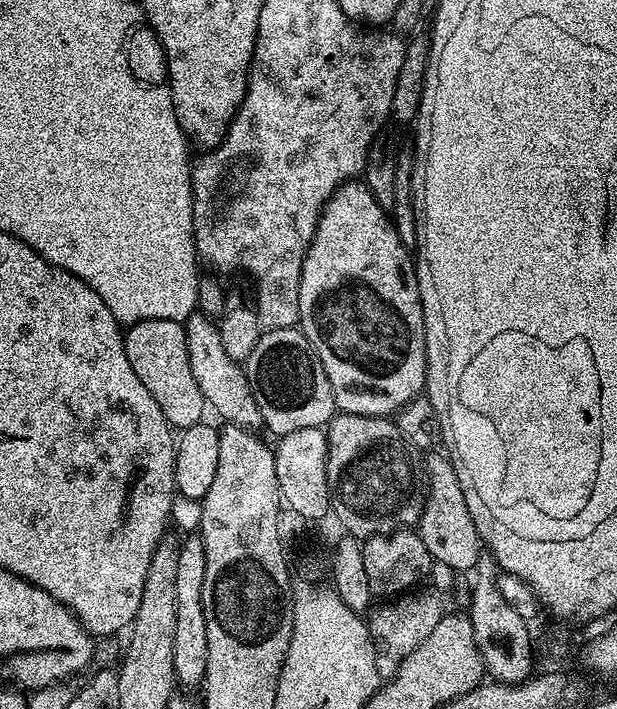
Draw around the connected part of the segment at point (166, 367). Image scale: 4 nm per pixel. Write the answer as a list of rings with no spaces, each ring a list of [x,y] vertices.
[[[150,319],[133,324],[125,331],[124,345],[130,366],[134,367],[139,381],[158,402],[173,429],[187,429],[203,421],[207,404],[190,369],[184,327],[179,321]]]

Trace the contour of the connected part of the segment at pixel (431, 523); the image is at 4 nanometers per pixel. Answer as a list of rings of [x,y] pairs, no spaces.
[[[434,452],[424,462],[427,490],[423,512],[416,525],[416,531],[422,538],[423,545],[429,550],[433,561],[445,564],[455,573],[473,571],[482,541],[477,534],[476,524],[466,506],[465,494],[458,482],[457,472],[447,455]]]

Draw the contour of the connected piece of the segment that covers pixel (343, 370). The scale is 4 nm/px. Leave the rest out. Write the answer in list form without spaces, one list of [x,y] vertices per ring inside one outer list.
[[[349,182],[340,185],[336,189],[336,193],[324,204],[324,210],[320,213],[320,221],[316,223],[316,233],[302,262],[298,310],[300,311],[298,327],[304,333],[304,337],[312,343],[316,357],[320,359],[326,370],[326,378],[330,378],[336,407],[340,412],[388,418],[399,412],[400,408],[406,406],[415,396],[421,395],[425,391],[428,359],[424,349],[424,311],[420,301],[420,283],[416,277],[414,256],[398,238],[395,223],[390,219],[389,213],[375,201],[374,194],[364,182]]]

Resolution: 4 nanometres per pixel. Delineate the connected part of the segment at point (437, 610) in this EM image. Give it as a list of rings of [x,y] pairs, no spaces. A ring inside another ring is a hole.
[[[412,590],[403,593],[393,600],[381,603],[380,608],[375,607],[368,616],[369,632],[372,645],[375,646],[375,665],[379,668],[382,680],[389,680],[396,676],[396,672],[410,654],[417,649],[430,636],[438,622],[444,615],[442,609],[443,598],[437,591],[420,592]]]

